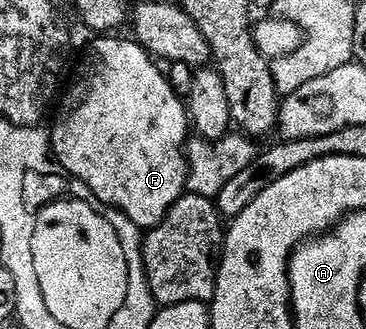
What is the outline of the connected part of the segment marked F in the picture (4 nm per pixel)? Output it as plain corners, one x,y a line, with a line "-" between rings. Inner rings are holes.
117,33
93,37
81,63
82,75
66,95
64,92
60,96
61,116
49,131
51,154
61,169
83,181
99,201
118,207
138,229
156,225
186,190
185,145
191,131
190,119
182,96
173,92
168,77
156,65
154,56
132,37
120,39

